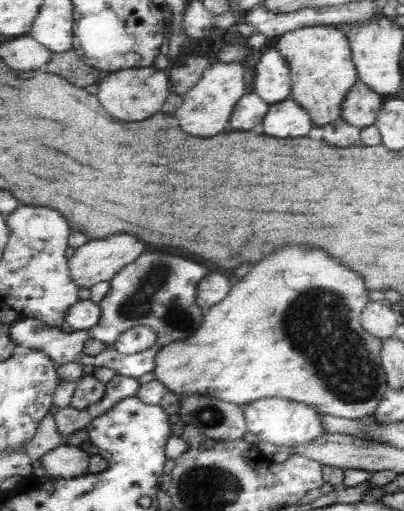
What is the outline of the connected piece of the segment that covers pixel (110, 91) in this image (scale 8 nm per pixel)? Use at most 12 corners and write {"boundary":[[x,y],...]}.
{"boundary":[[115,71],[99,83],[111,117],[143,121],[169,95],[167,71]]}

